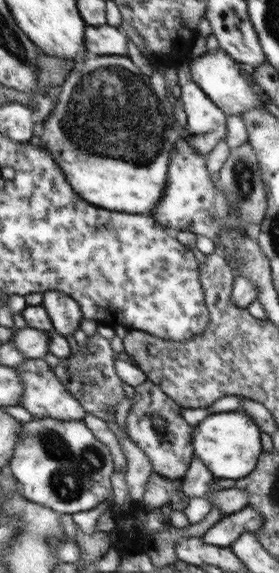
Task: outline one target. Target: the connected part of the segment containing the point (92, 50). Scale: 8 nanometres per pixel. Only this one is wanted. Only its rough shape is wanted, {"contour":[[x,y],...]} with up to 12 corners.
{"contour":[[89,25],[89,56],[127,56],[120,27]]}

